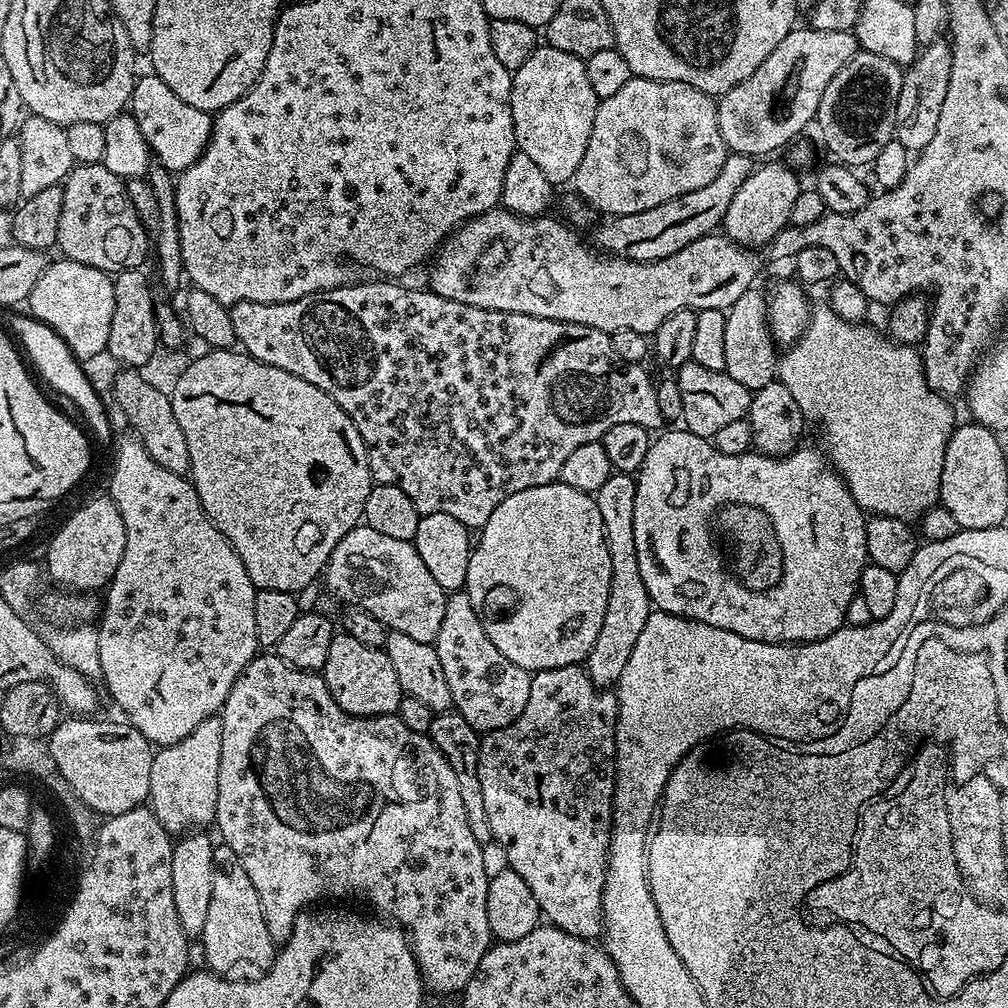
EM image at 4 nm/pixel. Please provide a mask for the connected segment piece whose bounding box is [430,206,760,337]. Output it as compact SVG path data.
M497 206L491 208L489 212L483 212L482 215L476 216L472 220L467 220L466 223L459 225L456 231L440 245L434 257L436 269L432 272L431 291L437 292L442 298L450 298L454 302L462 302L463 304L478 306L486 310L517 312L518 314L530 314L534 318L550 318L551 320L561 320L571 324L594 326L598 330L609 334L618 330L638 330L638 334L651 337L652 333L658 330L658 326L662 326L662 322L666 322L666 318L670 318L670 314L687 308L691 308L696 312L718 310L719 308L727 310L734 302L738 302L738 298L742 298L742 294L746 294L748 288L757 283L756 275L760 272L760 260L756 256L759 255L753 249L745 248L743 244L737 244L736 241L723 234L713 234L698 238L698 242L690 242L690 246L682 246L682 250L678 250L678 254L670 254L670 258L662 258L661 260L627 260L621 256L601 254L592 246L587 248L580 241L581 233L577 229L569 226L563 219L551 220L550 217L551 215L548 214L539 218L515 216L507 208Z

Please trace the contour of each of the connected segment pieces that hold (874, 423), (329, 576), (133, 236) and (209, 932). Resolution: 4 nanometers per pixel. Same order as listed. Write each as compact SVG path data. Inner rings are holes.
M831 306L824 308L813 307L808 317L808 325L804 327L804 333L791 341L788 353L781 355L778 360L778 380L790 390L794 402L798 402L798 410L802 410L805 421L814 423L820 427L820 440L822 451L828 458L829 464L844 480L844 485L850 490L854 502L864 509L865 513L872 516L889 516L907 522L915 522L920 515L923 517L937 507L940 498L940 483L942 482L942 462L946 458L946 442L952 437L953 428L957 427L958 420L952 417L952 408L947 399L936 393L930 387L924 377L924 361L921 353L912 346L901 346L893 342L887 335L879 336L872 328L860 328L859 323L845 320L838 315Z
M367 526L354 527L334 546L322 580L328 583L329 594L341 600L341 605L374 614L385 628L407 634L414 642L435 644L449 593L426 570L413 541L390 538Z
M103 163L98 164L76 164L72 171L68 173L62 184L64 193L62 194L62 218L58 218L58 238L55 247L60 248L59 255L61 257L73 260L74 262L82 262L82 266L94 266L98 270L115 274L124 271L126 268L140 268L143 260L150 256L150 232L145 228L144 223L138 218L138 214L134 210L134 206L128 197L128 189L125 181L119 180L114 174L110 174L110 170L106 170Z
M223 846L213 847L214 854L214 891L210 894L210 910L206 913L206 926L202 941L205 944L205 962L211 971L228 974L235 964L261 964L267 966L274 959L274 945L270 933L266 931L266 921L262 918L262 906L254 886L250 886L250 877L242 870L242 862L234 850Z

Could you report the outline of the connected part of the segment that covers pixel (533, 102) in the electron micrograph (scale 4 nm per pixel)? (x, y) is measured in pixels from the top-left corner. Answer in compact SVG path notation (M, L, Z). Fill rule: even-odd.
M537 46L534 54L512 73L510 110L517 149L539 166L554 186L567 180L569 183L575 177L594 130L597 103L590 78L586 78L584 60L566 54L566 50Z

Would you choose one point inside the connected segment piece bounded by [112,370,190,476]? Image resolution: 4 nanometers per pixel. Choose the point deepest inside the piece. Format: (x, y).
(149, 412)

